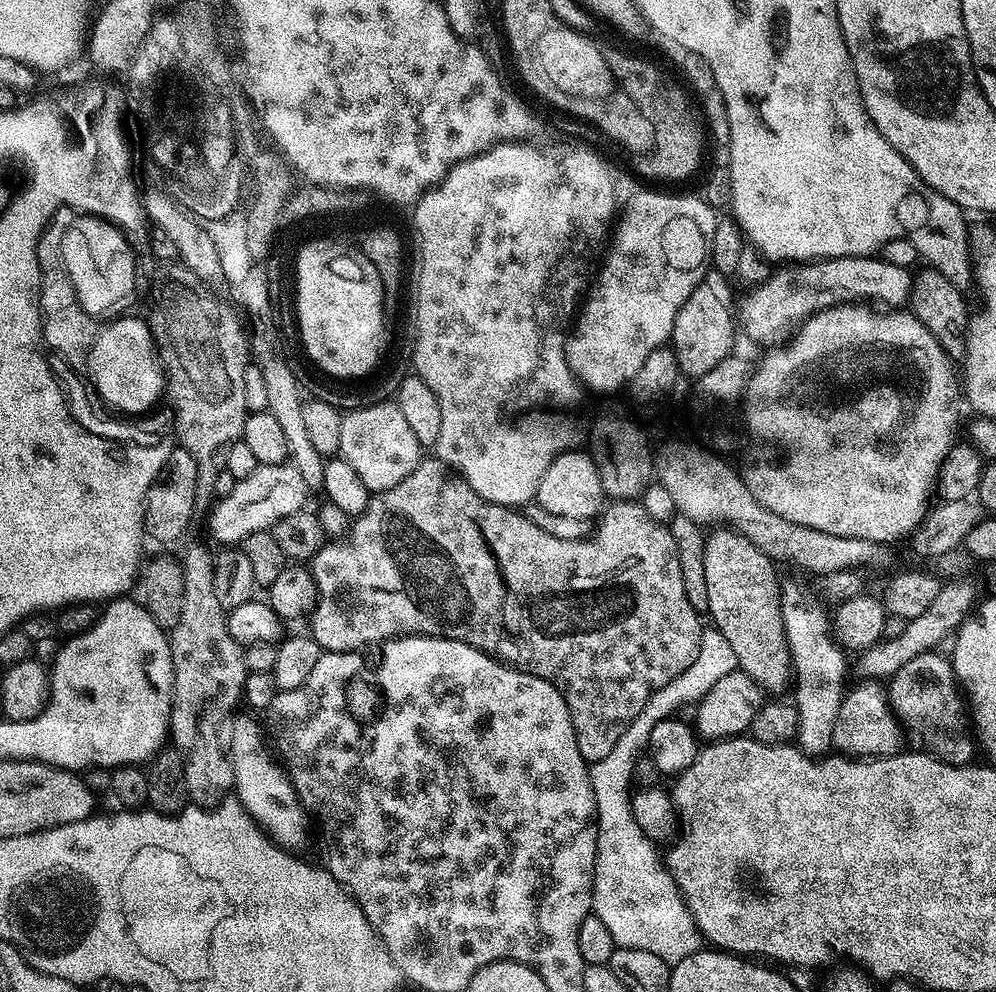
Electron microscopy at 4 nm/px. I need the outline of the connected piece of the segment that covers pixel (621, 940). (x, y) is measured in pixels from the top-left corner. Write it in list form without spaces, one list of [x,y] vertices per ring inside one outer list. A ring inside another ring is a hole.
[[[714,626],[705,627],[702,646],[698,646],[698,658],[694,658],[694,663],[648,699],[638,718],[634,718],[622,738],[618,738],[614,750],[610,750],[606,758],[591,761],[588,770],[598,826],[592,879],[594,915],[604,923],[606,930],[610,930],[610,938],[614,938],[617,948],[650,950],[650,954],[658,954],[658,958],[670,966],[701,951],[702,937],[674,878],[667,867],[662,866],[661,857],[660,860],[656,857],[657,845],[634,819],[635,762],[647,749],[650,730],[654,730],[658,722],[675,717],[679,713],[676,711],[687,704],[699,704],[703,696],[710,694],[710,690],[726,678],[726,674],[737,671],[737,668],[734,649],[726,640],[726,634]]]

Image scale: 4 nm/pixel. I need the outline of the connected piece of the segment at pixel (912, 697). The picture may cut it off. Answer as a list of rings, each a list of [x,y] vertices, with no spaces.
[[[935,650],[918,654],[918,658],[906,662],[902,670],[890,677],[886,687],[893,711],[900,717],[907,731],[920,739],[919,747],[923,751],[947,764],[973,763],[972,755],[978,752],[978,744],[966,711],[965,697],[952,671],[951,659],[940,657]]]

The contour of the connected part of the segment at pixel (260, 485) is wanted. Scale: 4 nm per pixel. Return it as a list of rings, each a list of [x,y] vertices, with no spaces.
[[[291,463],[260,464],[250,478],[237,481],[234,490],[216,502],[208,518],[210,534],[222,546],[243,543],[250,534],[269,531],[282,518],[301,511],[309,494],[302,476]]]

